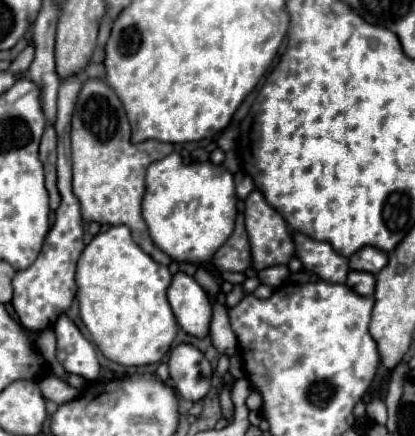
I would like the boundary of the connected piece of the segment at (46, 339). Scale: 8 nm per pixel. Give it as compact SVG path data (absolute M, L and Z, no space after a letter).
M49 328L42 331L36 340L36 345L44 354L54 375L66 380L68 373L58 362L56 356L56 336L53 329Z

